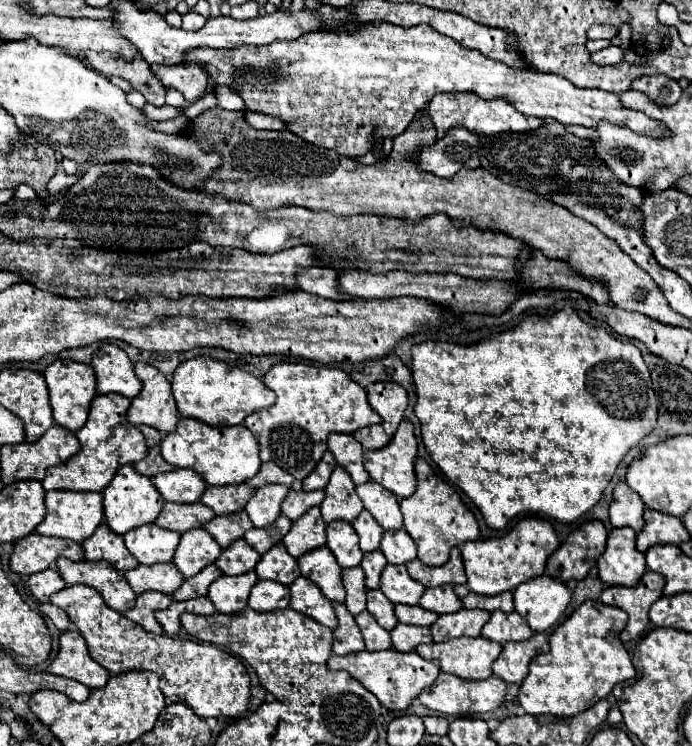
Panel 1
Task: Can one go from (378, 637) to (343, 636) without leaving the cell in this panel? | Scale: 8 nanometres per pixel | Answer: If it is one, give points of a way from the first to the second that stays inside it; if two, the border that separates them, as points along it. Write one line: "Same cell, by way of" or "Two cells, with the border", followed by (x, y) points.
Two cells, with the border (355, 617), (355, 622), (357, 622), (359, 628), (361, 629), (366, 649)

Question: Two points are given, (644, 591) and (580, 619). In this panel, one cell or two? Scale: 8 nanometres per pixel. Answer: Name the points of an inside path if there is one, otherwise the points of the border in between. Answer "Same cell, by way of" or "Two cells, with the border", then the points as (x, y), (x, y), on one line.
Two cells, with the border (600, 599), (603, 604), (618, 606), (628, 614), (627, 624), (625, 624), (623, 631), (620, 633), (620, 639), (624, 643)

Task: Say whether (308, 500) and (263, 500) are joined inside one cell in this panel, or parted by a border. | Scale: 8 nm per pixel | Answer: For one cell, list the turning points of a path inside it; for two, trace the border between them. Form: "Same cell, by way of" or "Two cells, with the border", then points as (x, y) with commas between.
Two cells, with the border (281, 514), (281, 506), (283, 505), (283, 502), (285, 501), (285, 498), (287, 497), (287, 494), (289, 493), (290, 489)

